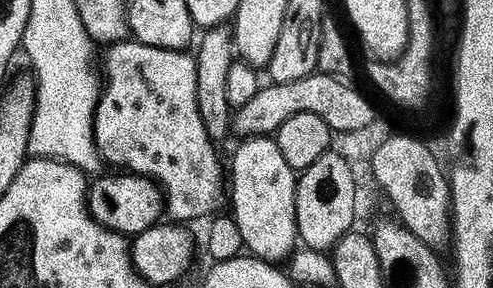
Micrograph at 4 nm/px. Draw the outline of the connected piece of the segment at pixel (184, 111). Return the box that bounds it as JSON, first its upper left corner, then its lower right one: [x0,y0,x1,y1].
[92,40,224,224]

